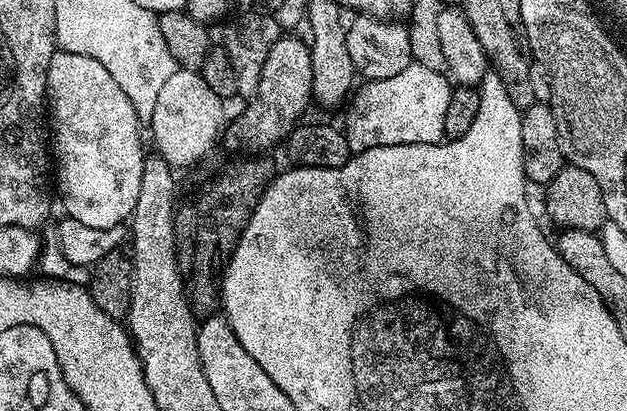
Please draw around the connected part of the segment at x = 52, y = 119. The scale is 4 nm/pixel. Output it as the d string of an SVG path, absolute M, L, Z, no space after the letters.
M56 49L49 60L47 77L49 99L49 126L55 129L53 138L53 166L57 171L57 190L63 193L63 214L79 220L87 228L101 230L124 224L130 219L137 204L137 192L141 192L143 175L143 142L139 139L141 123L129 96L121 92L117 80L109 76L103 65L89 56L77 56L77 52Z

